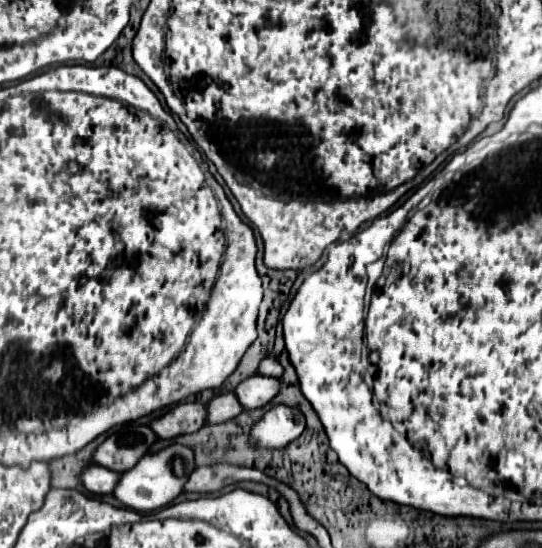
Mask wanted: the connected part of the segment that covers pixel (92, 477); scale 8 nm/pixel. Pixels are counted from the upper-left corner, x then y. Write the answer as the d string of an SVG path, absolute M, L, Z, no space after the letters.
M87 465L83 467L81 475L79 475L83 487L95 495L107 495L113 491L115 481L119 479L119 473L101 467L101 465Z

